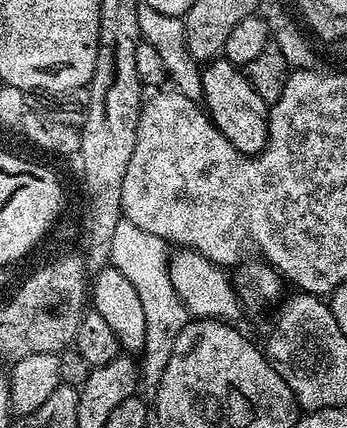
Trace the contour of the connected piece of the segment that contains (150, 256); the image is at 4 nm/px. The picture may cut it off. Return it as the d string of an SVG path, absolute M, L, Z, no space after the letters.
M121 218L118 226L114 226L114 238L110 238L108 258L111 267L126 274L127 280L134 285L134 290L142 302L142 310L146 313L146 342L142 353L144 361L139 365L139 370L148 372L148 392L156 392L162 378L162 370L166 370L166 362L170 362L170 354L174 352L174 342L190 319L188 309L178 298L170 282L169 247L162 238L146 234L146 230L134 226L134 222Z

